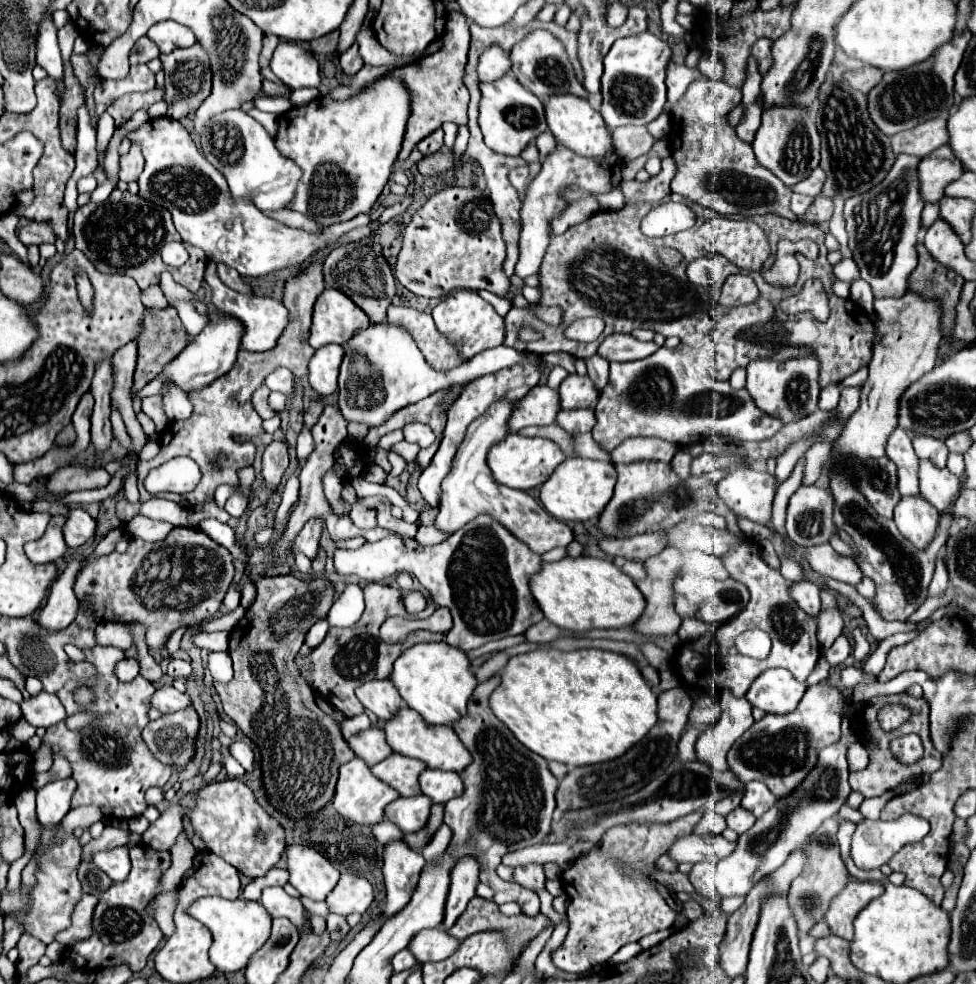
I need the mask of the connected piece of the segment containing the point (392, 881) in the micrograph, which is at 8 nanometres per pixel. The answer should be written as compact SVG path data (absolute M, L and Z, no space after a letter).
M393 841L385 845L385 865L383 877L387 887L385 899L385 917L397 915L409 901L417 887L419 873L425 865L425 859L419 851L413 851L405 845L405 841Z

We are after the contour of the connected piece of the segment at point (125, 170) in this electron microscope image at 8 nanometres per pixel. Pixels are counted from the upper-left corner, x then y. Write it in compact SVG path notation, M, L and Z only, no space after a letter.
M137 145L131 147L131 151L121 157L121 171L119 171L119 179L125 183L137 181L139 175L143 171L143 157L141 157L141 149L137 149Z

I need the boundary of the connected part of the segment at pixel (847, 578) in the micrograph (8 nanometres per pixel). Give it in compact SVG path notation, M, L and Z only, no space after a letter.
M819 545L819 547L809 547L805 549L805 557L809 561L809 565L813 567L813 571L849 583L849 585L857 585L861 581L861 569L855 563L853 557L839 557L839 553L831 547L831 545Z

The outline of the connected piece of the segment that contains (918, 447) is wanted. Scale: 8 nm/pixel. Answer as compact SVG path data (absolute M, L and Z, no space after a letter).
M915 433L911 439L913 439L913 447L921 459L929 459L933 465L945 467L949 451L945 449L945 443L941 439L935 439L929 435L919 435L919 433Z

